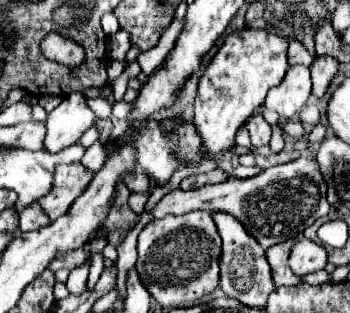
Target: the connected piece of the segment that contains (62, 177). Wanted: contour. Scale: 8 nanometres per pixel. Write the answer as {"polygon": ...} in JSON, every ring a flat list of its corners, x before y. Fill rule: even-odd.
{"polygon":[[79,162,63,164,55,168,53,186,43,198,39,198,39,206,51,220,57,220,69,210,73,200,85,192,91,180,91,172,87,172]]}

